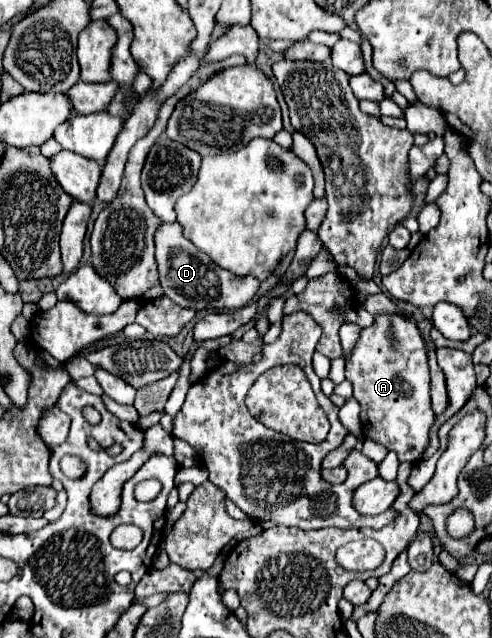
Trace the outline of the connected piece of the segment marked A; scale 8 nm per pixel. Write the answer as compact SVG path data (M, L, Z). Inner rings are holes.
M374 316L370 328L360 330L360 338L352 352L346 356L346 378L354 386L354 398L362 406L362 432L366 438L380 442L388 450L394 450L402 462L418 462L422 450L428 446L428 430L434 422L430 406L430 378L426 364L426 344L420 336L418 324L408 316Z

